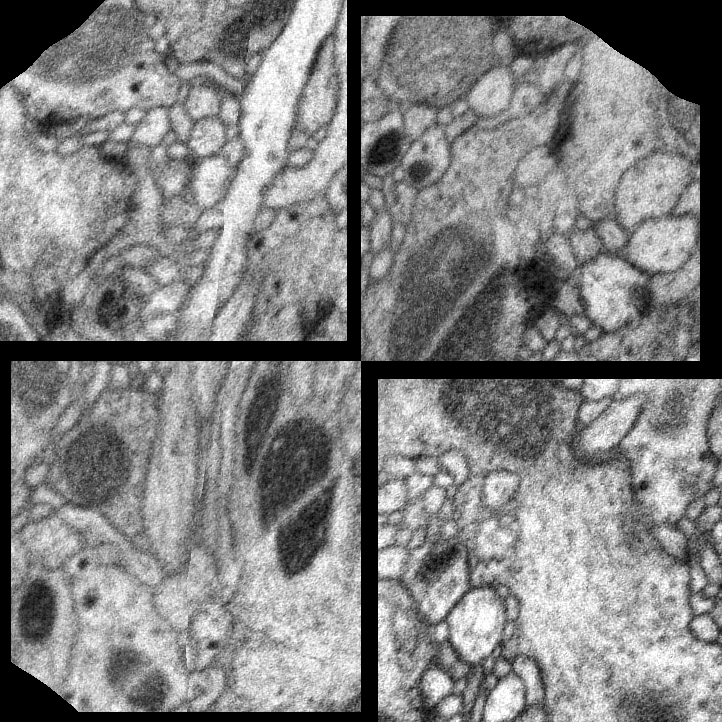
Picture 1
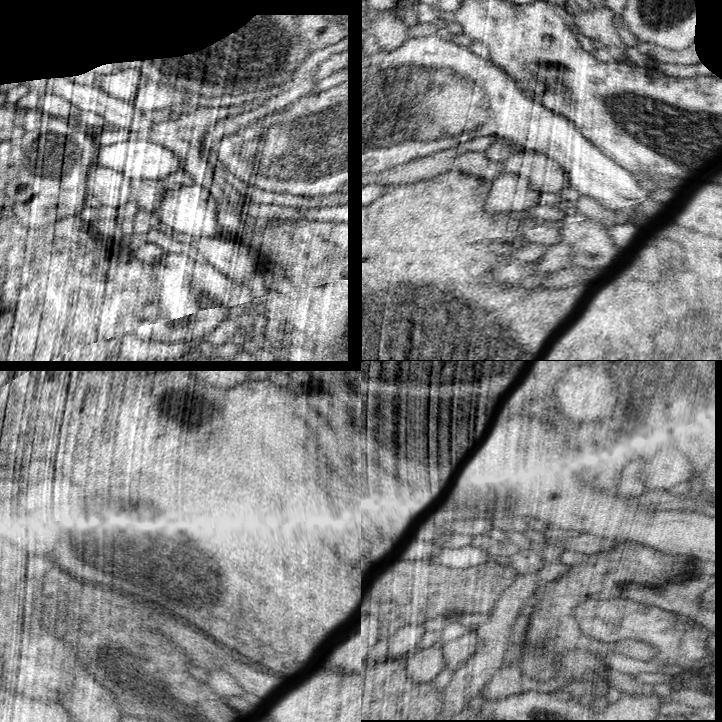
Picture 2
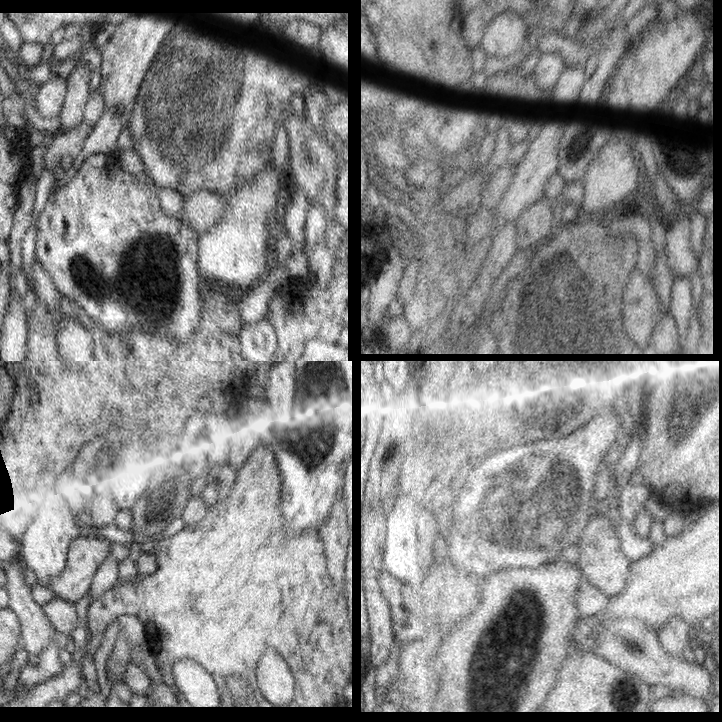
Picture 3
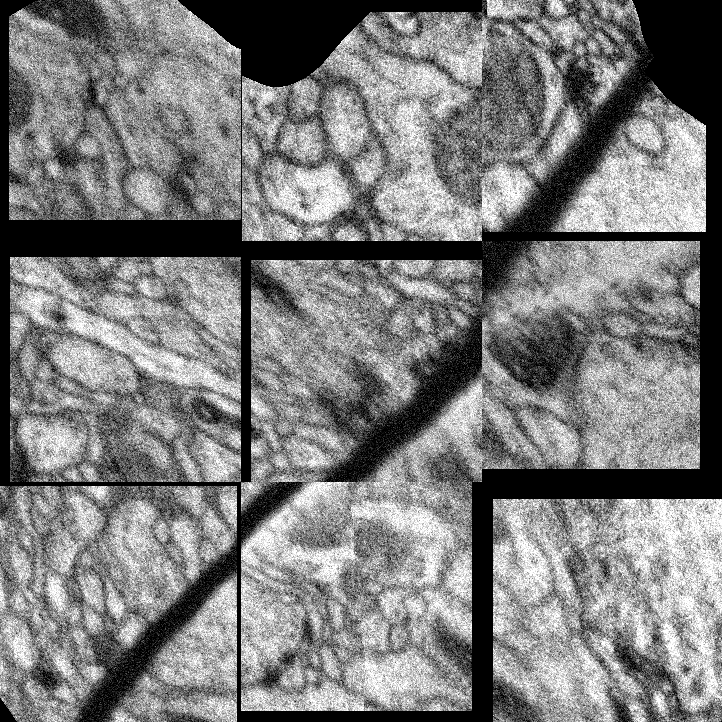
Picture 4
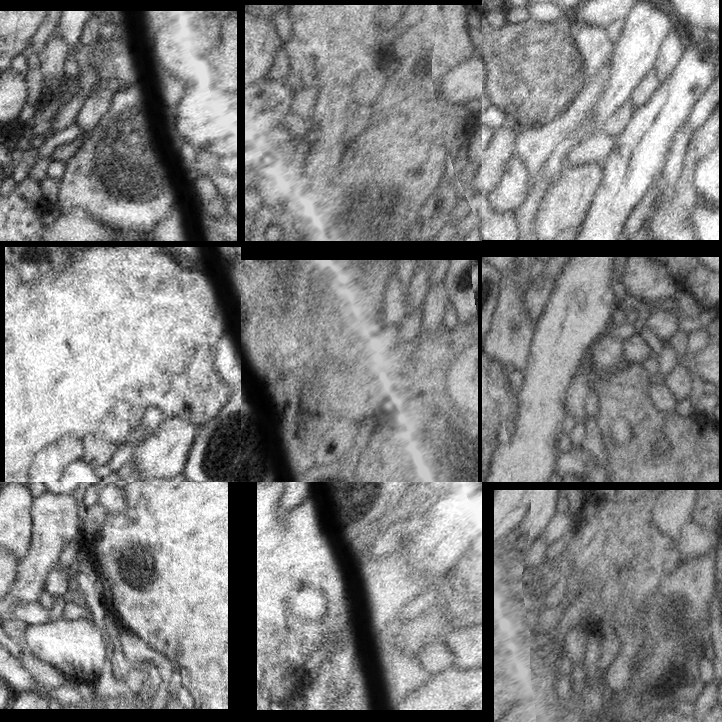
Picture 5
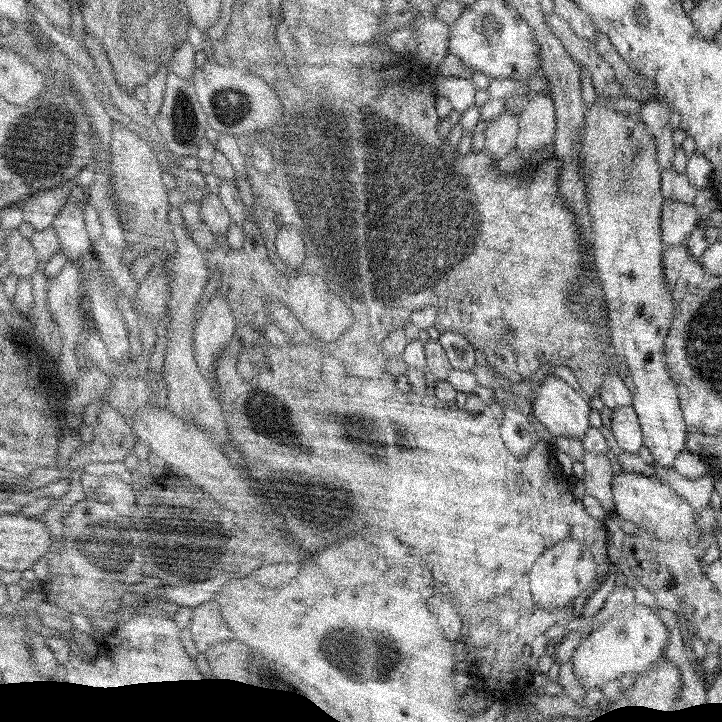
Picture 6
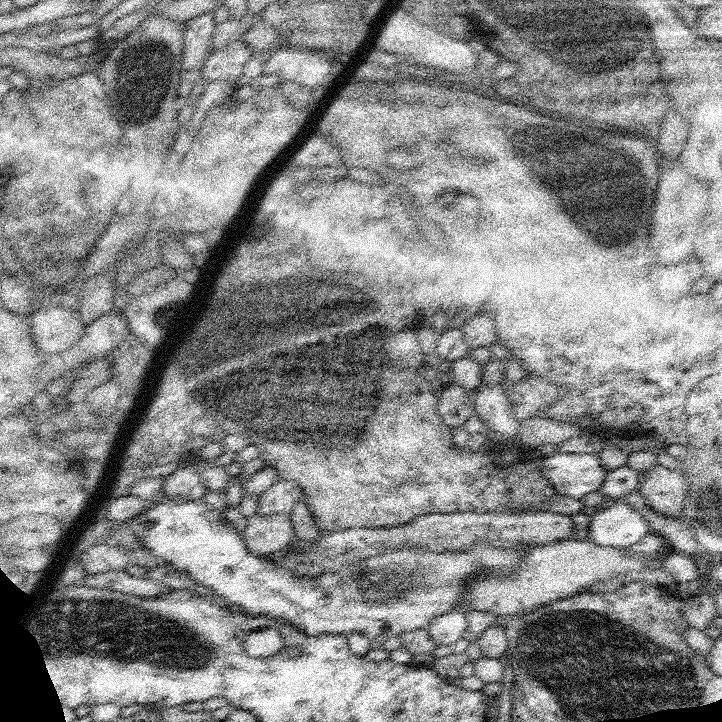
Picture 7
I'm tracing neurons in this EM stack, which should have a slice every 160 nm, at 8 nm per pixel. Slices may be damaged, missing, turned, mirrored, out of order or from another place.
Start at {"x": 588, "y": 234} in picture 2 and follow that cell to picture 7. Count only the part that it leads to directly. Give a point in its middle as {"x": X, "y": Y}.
{"x": 184, "y": 484}

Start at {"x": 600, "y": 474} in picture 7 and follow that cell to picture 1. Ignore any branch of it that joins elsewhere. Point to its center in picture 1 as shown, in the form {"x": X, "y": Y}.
{"x": 478, "y": 620}

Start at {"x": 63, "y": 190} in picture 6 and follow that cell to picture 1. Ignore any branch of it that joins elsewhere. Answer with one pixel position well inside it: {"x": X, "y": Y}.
{"x": 204, "y": 101}

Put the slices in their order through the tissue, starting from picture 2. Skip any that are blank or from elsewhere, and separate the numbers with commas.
2, 7, 6, 1, 5, 4, 3

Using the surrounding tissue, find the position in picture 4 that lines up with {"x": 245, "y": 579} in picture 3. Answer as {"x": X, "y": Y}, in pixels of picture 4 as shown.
{"x": 675, "y": 452}

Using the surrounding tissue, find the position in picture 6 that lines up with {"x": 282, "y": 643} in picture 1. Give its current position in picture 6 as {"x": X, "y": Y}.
{"x": 476, "y": 546}

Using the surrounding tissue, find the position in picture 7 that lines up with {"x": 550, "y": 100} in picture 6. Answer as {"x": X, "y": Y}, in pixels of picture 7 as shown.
{"x": 260, "y": 546}

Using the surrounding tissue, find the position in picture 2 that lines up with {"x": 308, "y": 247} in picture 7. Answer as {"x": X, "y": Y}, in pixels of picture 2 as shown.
{"x": 398, "y": 484}

